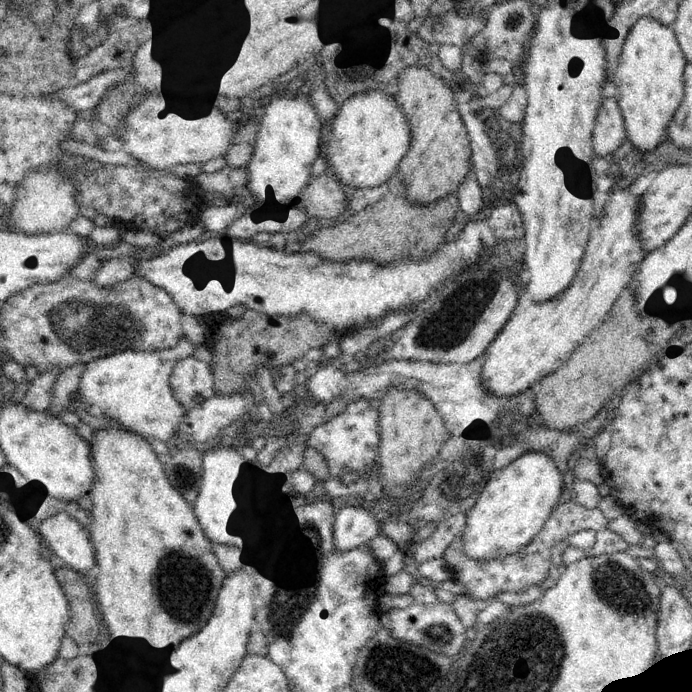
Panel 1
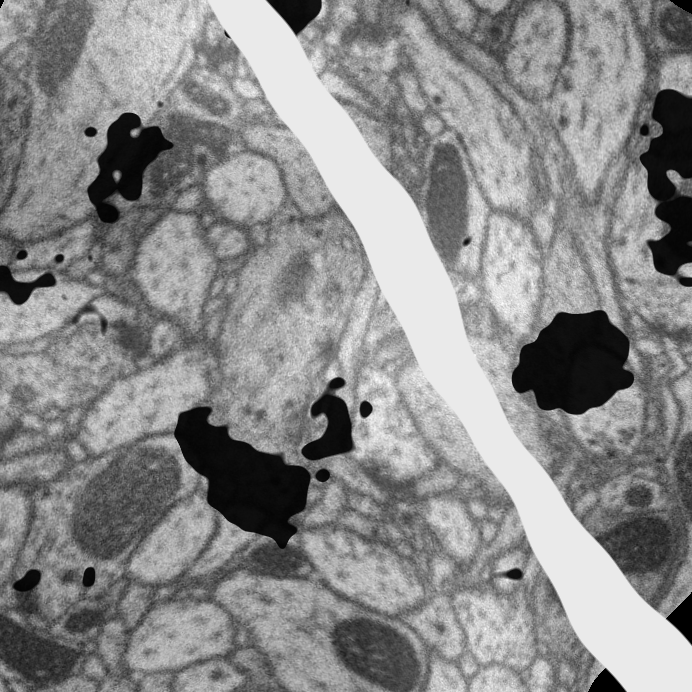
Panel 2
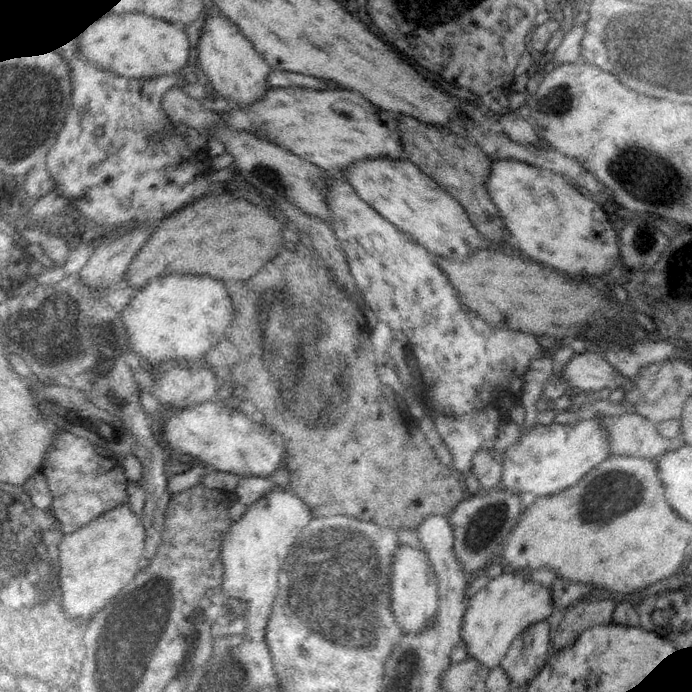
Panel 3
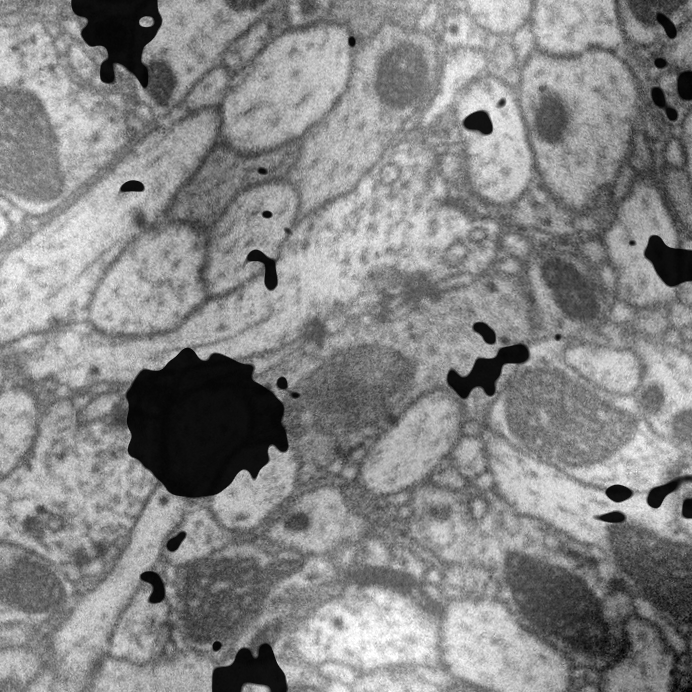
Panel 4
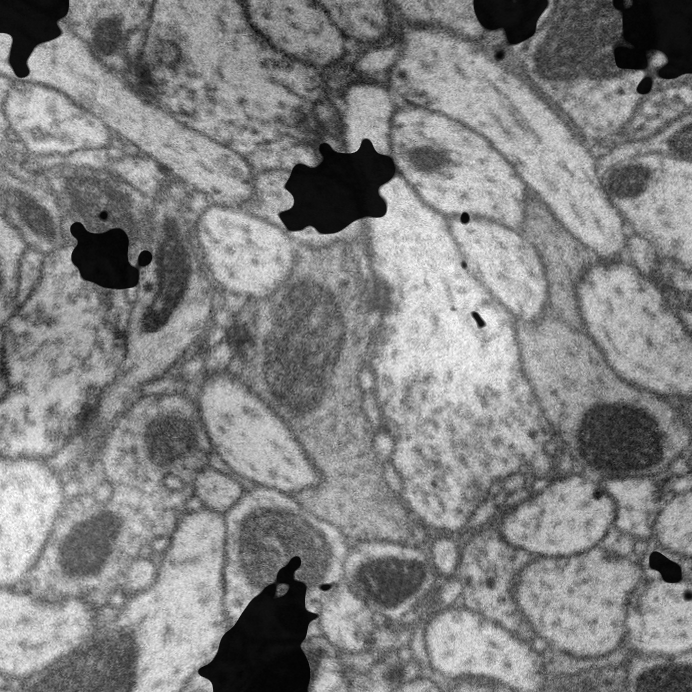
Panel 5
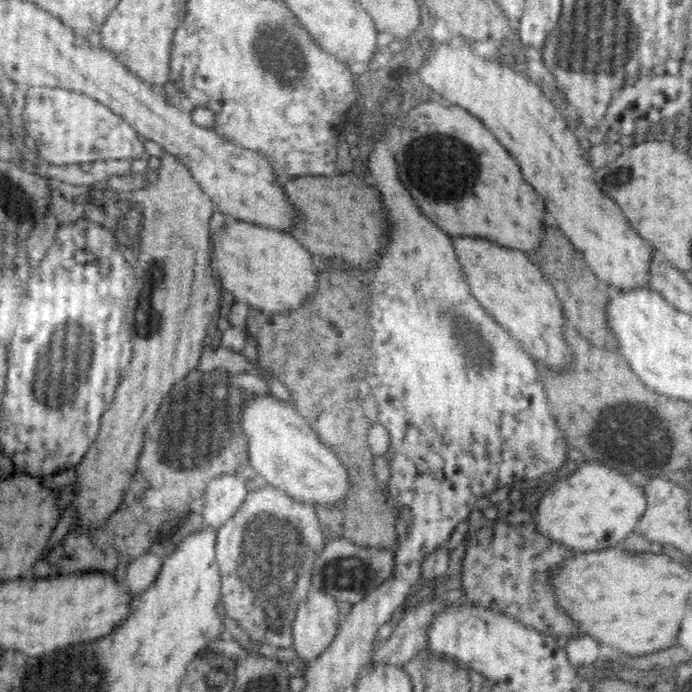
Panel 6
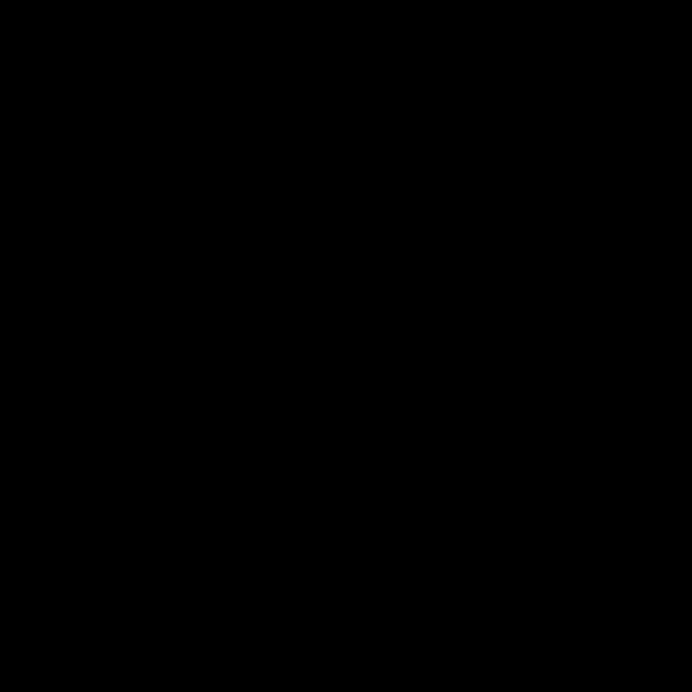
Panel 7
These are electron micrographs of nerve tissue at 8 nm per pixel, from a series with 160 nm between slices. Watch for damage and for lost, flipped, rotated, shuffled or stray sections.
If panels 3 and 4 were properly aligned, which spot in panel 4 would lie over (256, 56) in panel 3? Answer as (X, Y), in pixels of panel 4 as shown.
(51, 342)

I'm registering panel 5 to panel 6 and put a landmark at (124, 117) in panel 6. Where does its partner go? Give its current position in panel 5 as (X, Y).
(104, 111)

